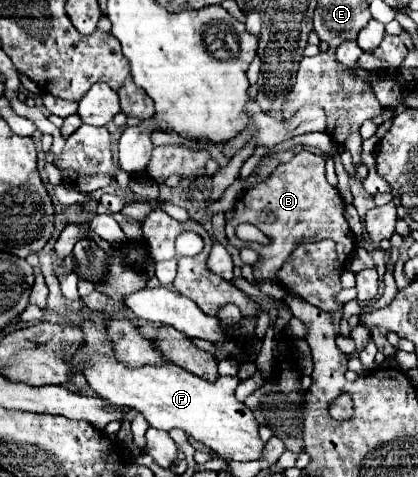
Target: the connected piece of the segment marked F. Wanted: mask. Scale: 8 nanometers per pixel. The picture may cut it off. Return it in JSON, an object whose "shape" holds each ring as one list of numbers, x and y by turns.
{"shape":[[83,344,83,358,79,360,81,372,89,386,113,406,135,408,157,430,181,428,193,440,215,450,227,460,257,460,261,458,263,442,257,434,257,420,253,412,239,400,235,400,237,376,219,376,217,382,207,382,189,374,185,368,163,362,159,366,131,368,119,362,115,356,103,352,91,352,89,344]]}

